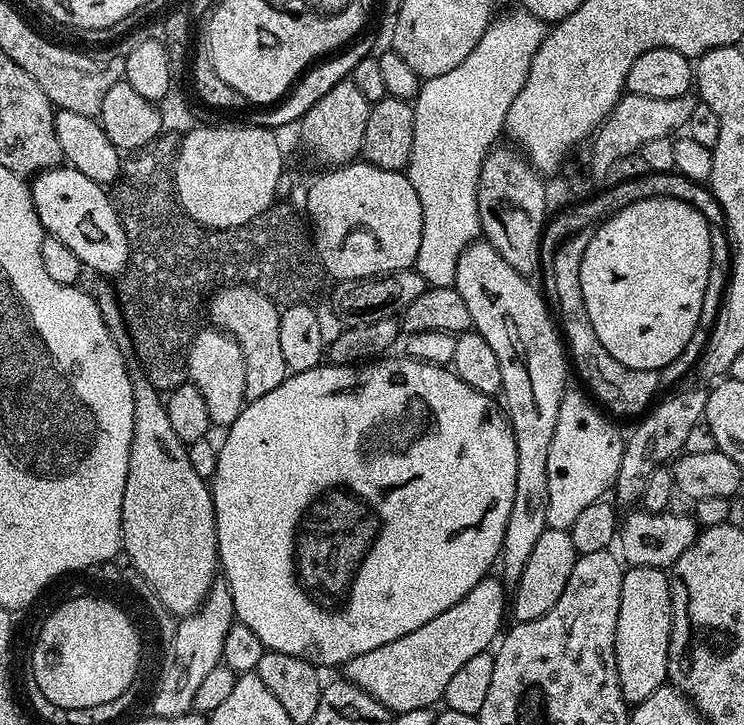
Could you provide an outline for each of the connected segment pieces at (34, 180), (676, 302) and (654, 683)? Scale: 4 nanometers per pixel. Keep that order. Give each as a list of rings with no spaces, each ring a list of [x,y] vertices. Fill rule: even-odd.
[[[61,166],[49,168],[47,172],[38,172],[31,177],[30,187],[32,190],[32,205],[40,219],[40,225],[45,233],[54,233],[74,254],[79,258],[85,269],[93,268],[96,272],[113,272],[119,274],[124,271],[129,260],[129,248],[123,226],[120,224],[120,216],[115,203],[110,199],[103,187],[94,183],[86,174],[82,174],[77,168]]]
[[[650,197],[645,200],[636,200],[628,204],[620,212],[608,217],[592,232],[590,242],[586,246],[586,254],[582,258],[580,273],[582,274],[582,298],[586,302],[586,314],[590,314],[590,322],[594,325],[594,334],[598,334],[598,342],[622,362],[622,366],[630,366],[634,370],[654,372],[661,370],[668,363],[674,362],[685,350],[687,342],[694,335],[694,330],[702,317],[703,291],[706,290],[710,278],[712,265],[712,228],[708,220],[694,205],[670,197]]]
[[[629,567],[622,578],[622,598],[616,627],[618,682],[629,706],[641,704],[654,690],[665,687],[672,629],[672,581],[662,568]]]

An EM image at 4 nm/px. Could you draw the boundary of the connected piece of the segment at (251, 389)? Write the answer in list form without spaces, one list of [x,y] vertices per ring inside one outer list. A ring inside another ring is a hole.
[[[225,286],[207,301],[206,312],[212,315],[211,323],[227,332],[242,350],[242,358],[246,362],[245,401],[262,398],[262,394],[270,394],[274,386],[282,386],[290,373],[286,358],[282,358],[282,346],[278,339],[281,309],[269,296],[256,288]]]

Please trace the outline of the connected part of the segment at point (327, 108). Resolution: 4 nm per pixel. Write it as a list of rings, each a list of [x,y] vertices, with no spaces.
[[[351,79],[343,80],[330,94],[326,94],[299,121],[300,136],[304,144],[321,160],[324,166],[341,166],[355,161],[361,155],[366,134],[366,118],[369,102],[362,98],[362,90],[354,86]]]

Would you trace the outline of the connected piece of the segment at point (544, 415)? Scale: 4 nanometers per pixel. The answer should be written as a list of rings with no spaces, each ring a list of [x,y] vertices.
[[[483,238],[462,250],[458,258],[454,286],[470,310],[472,328],[486,338],[490,350],[498,357],[498,366],[502,366],[502,404],[518,450],[514,506],[510,506],[504,551],[498,561],[498,568],[504,571],[502,579],[508,586],[515,586],[518,578],[522,578],[526,561],[548,527],[546,510],[550,488],[546,482],[546,458],[550,458],[550,442],[554,438],[554,426],[558,426],[558,406],[566,391],[564,383],[568,380],[568,372],[570,376],[565,341],[560,341],[556,324],[548,313],[548,304],[532,282],[514,270],[514,266]]]

